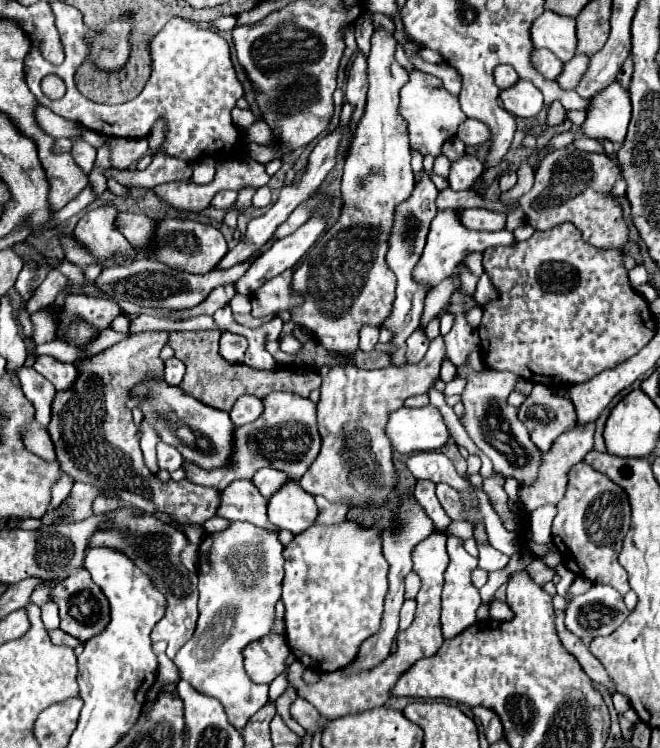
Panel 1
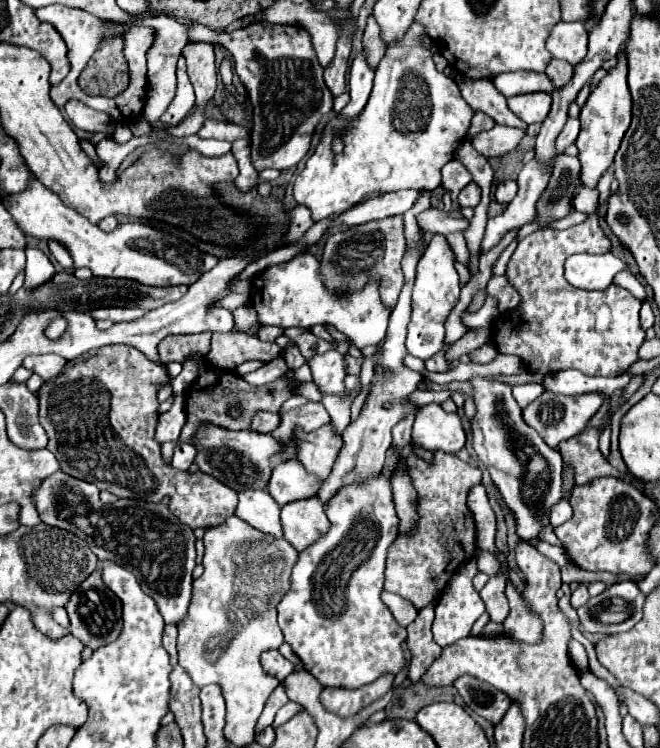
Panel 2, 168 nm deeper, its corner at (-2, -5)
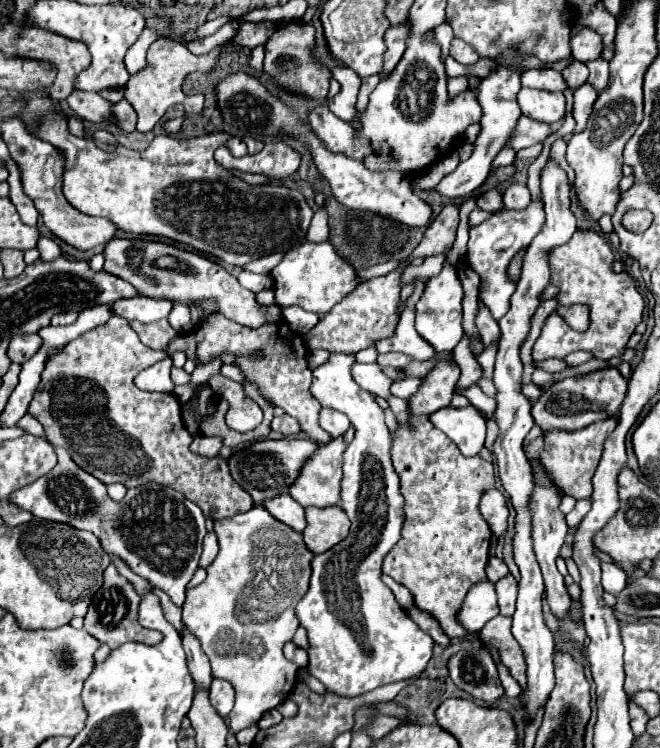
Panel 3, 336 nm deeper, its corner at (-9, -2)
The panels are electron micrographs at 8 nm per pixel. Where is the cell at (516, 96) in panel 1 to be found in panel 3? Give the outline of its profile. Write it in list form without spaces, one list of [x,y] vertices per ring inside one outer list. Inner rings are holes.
[[[522,88],[518,92],[518,104],[524,116],[538,120],[538,122],[556,122],[552,118],[562,118],[564,116],[564,94],[552,94],[544,90],[532,90],[532,88]]]

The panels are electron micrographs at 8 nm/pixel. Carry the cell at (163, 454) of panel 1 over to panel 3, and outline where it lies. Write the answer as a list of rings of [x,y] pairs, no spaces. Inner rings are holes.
[[[202,434],[194,436],[194,440],[192,440],[192,444],[190,444],[190,450],[192,450],[194,454],[206,456],[206,458],[210,458],[210,456],[216,456],[220,448],[222,448],[222,442],[220,442],[220,438],[204,438]]]

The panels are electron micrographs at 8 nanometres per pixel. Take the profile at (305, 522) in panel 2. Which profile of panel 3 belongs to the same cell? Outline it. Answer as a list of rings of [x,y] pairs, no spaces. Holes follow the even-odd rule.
[[[326,506],[326,508],[304,508],[306,510],[306,528],[302,532],[304,542],[312,554],[320,554],[332,548],[348,534],[348,516],[340,506]]]

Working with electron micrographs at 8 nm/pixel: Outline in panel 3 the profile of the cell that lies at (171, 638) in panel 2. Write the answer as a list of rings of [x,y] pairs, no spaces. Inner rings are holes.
[[[154,588],[154,594],[158,594],[158,596],[160,596],[160,600],[162,600],[162,608],[164,608],[164,616],[166,616],[166,620],[176,628],[176,632],[178,632],[178,634],[182,634],[182,632],[184,632],[182,608],[174,606],[174,604],[172,604],[172,600],[170,600],[162,590],[156,590],[156,588]]]

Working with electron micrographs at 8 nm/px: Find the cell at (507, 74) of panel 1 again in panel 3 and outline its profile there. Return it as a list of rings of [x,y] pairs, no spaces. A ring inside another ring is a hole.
[[[536,68],[536,70],[524,70],[520,76],[522,86],[536,88],[536,90],[548,90],[548,92],[564,92],[568,86],[562,78],[562,74],[554,68]]]

